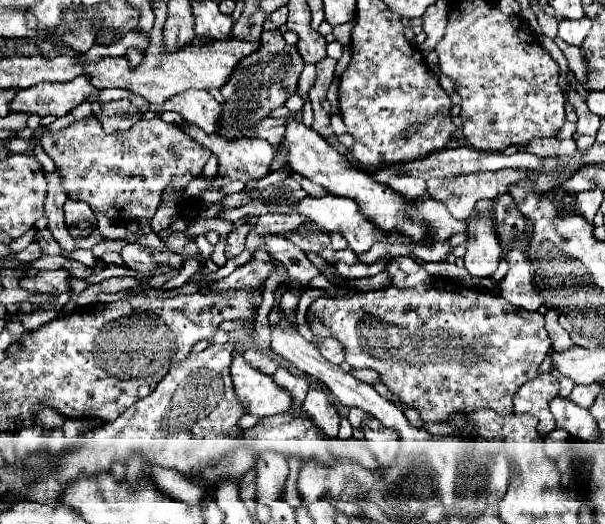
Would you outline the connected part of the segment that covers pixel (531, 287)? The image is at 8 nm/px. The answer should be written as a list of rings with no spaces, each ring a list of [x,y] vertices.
[[[509,250],[505,258],[509,262],[509,272],[499,282],[501,296],[519,308],[537,310],[543,304],[543,298],[533,280],[529,260],[525,260],[521,250]]]

